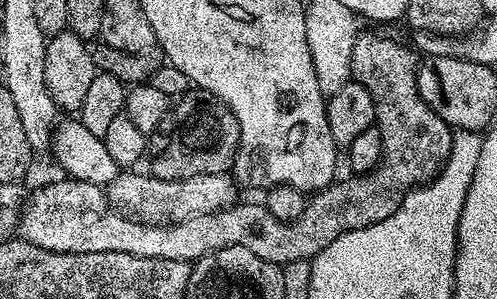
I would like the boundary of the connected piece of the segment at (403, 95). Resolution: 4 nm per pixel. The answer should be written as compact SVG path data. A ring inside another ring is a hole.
M367 32L357 39L353 47L351 76L357 83L361 83L361 87L369 91L369 95L373 95L375 125L381 131L383 157L373 171L348 176L348 181L336 180L326 189L320 189L308 200L305 211L301 211L301 215L295 221L277 219L263 203L259 205L236 203L227 209L213 211L209 215L197 215L193 219L178 221L175 225L145 225L142 221L134 221L132 217L126 217L124 213L118 213L116 209L112 209L107 202L104 186L62 179L63 181L55 181L52 185L37 190L32 197L30 194L19 218L18 236L37 247L45 247L45 251L58 253L117 251L145 259L177 259L194 263L205 254L218 249L245 247L245 251L253 251L253 255L265 259L265 263L273 263L280 267L294 261L312 262L315 256L325 251L325 247L329 247L329 243L333 243L333 239L337 239L342 233L364 229L389 219L389 215L399 210L405 195L412 189L435 180L442 173L443 165L449 159L453 130L450 125L443 122L441 115L437 115L423 102L423 96L419 93L421 61L416 50L410 44L407 45L402 45L391 37L378 37L375 33Z

